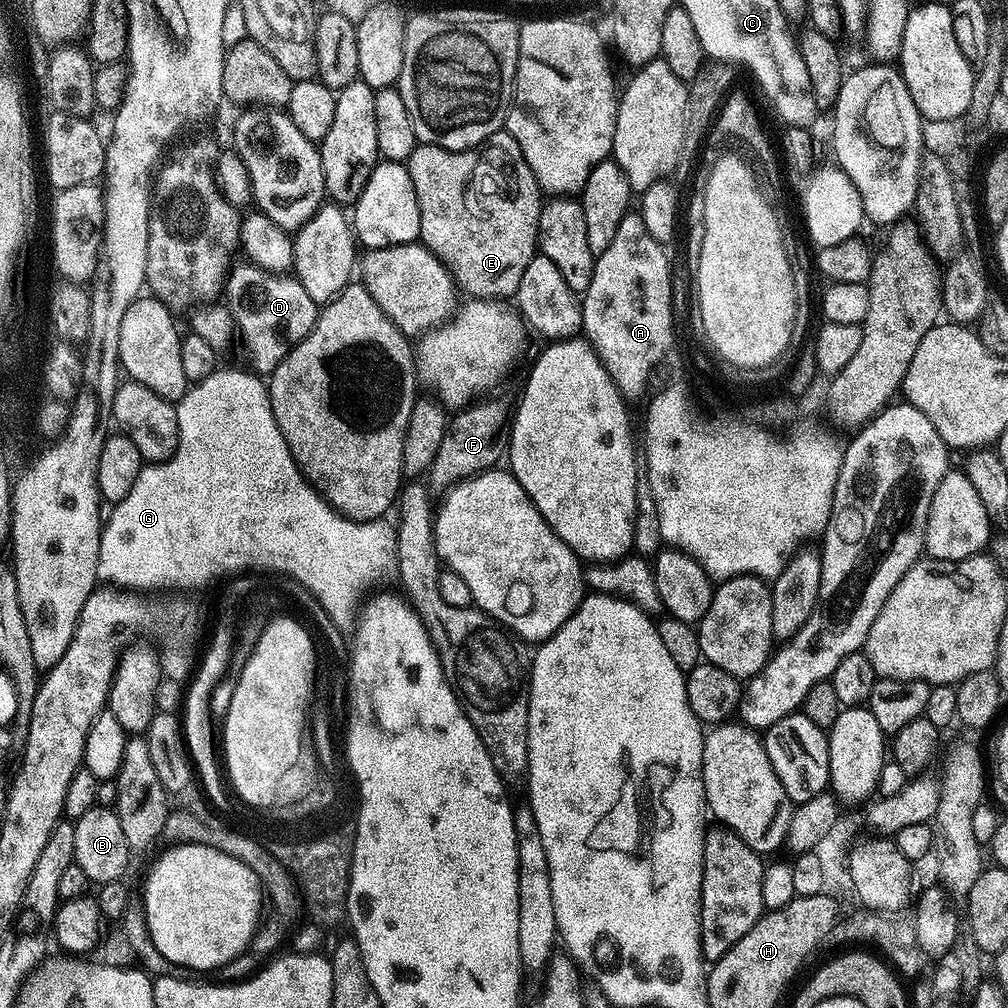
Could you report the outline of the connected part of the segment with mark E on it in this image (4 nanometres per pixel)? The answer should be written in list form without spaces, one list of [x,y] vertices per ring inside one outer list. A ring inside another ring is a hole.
[[[501,130],[492,136],[489,140],[484,141],[479,150],[469,150],[466,152],[451,152],[445,148],[439,148],[433,144],[417,143],[416,149],[410,154],[410,158],[406,161],[408,173],[410,174],[410,182],[414,182],[414,194],[418,194],[418,214],[420,215],[420,239],[419,243],[430,251],[448,267],[448,272],[452,279],[456,281],[457,289],[461,293],[469,292],[469,297],[477,300],[495,300],[499,301],[500,296],[515,297],[518,290],[518,282],[522,282],[522,273],[525,272],[526,266],[530,266],[530,262],[538,255],[538,218],[540,217],[540,209],[542,207],[542,193],[538,182],[534,178],[534,174],[526,169],[526,158],[522,158],[522,150],[518,146],[518,142],[508,135],[507,131]],[[479,168],[518,168],[520,173],[516,172],[484,172],[479,176],[476,171]],[[483,188],[489,188],[488,196],[492,200],[512,200],[512,204],[476,204],[476,199],[480,196]]]

